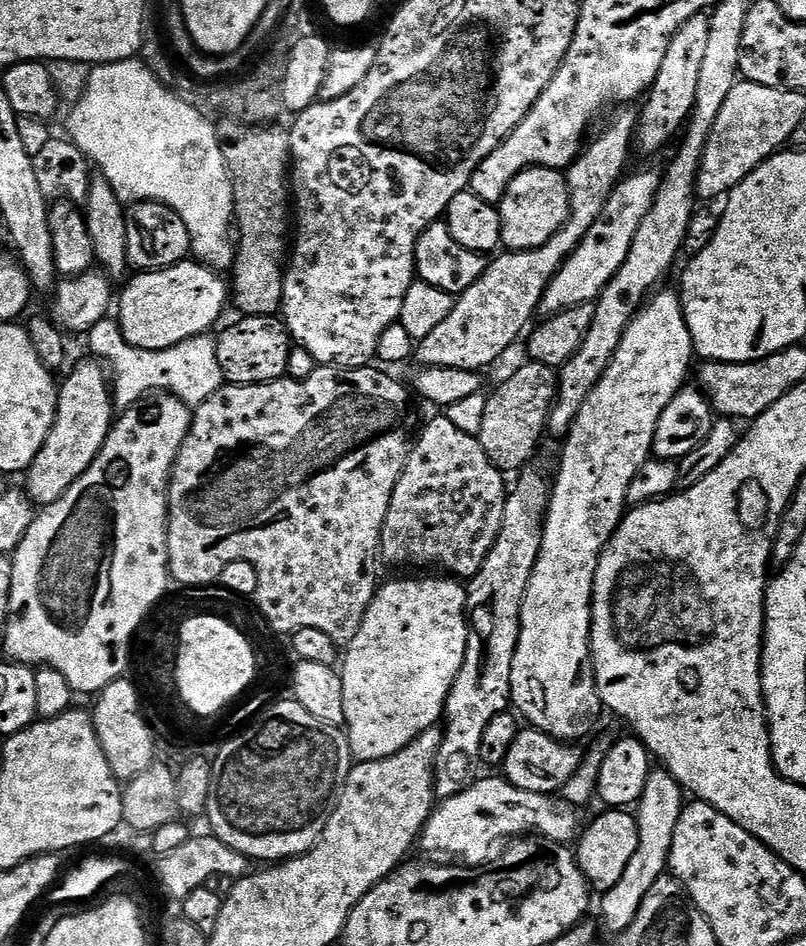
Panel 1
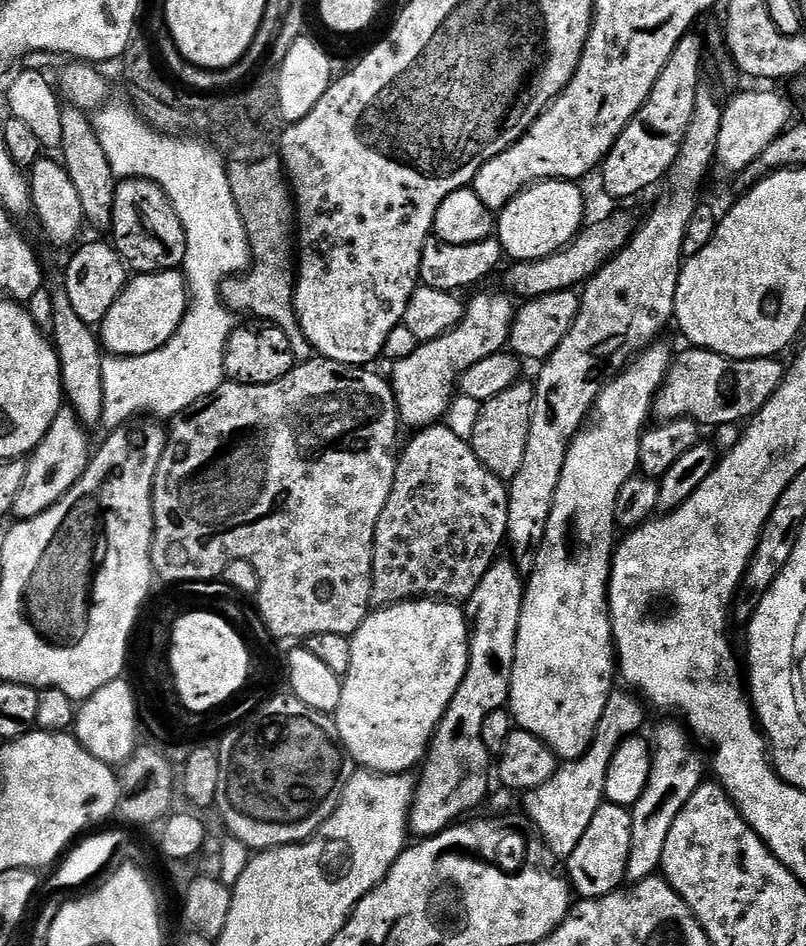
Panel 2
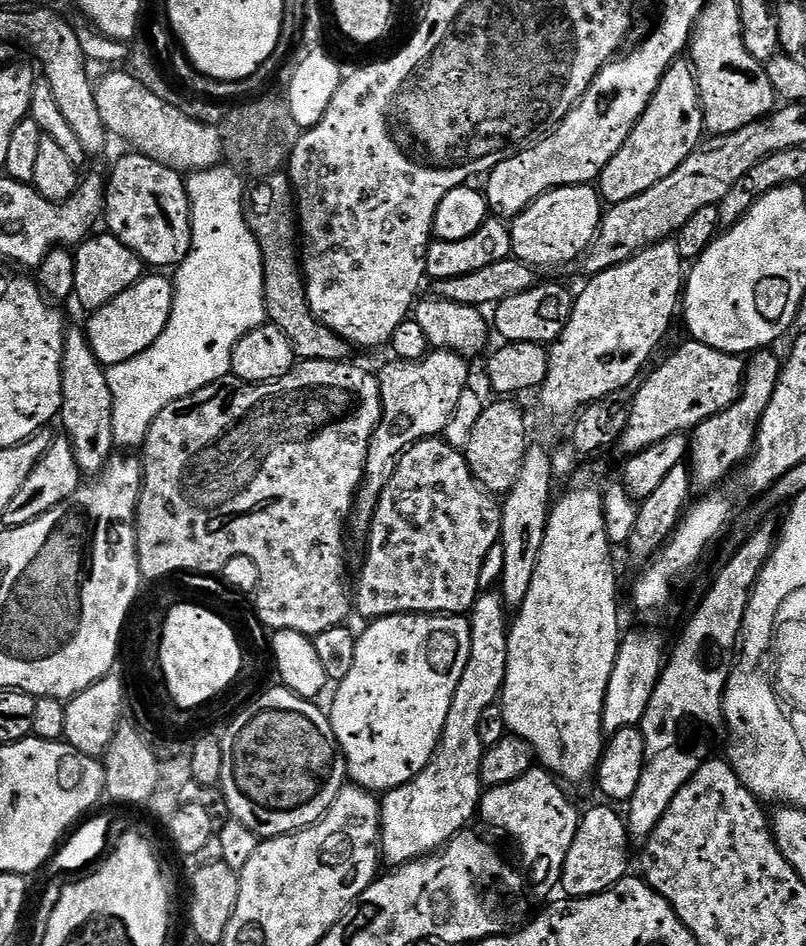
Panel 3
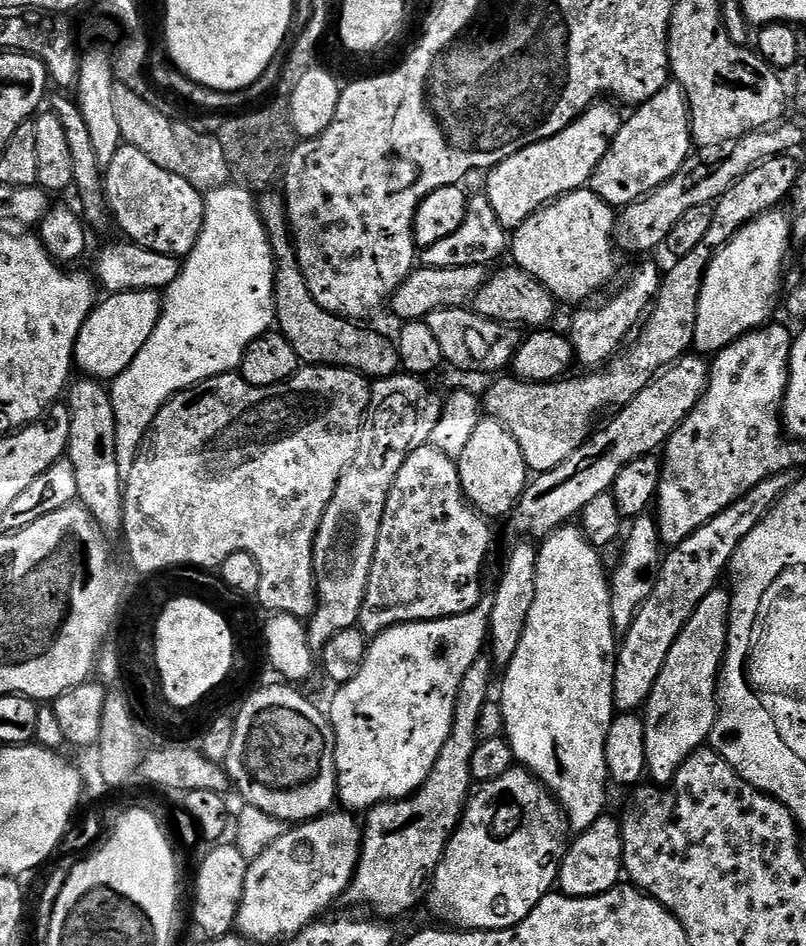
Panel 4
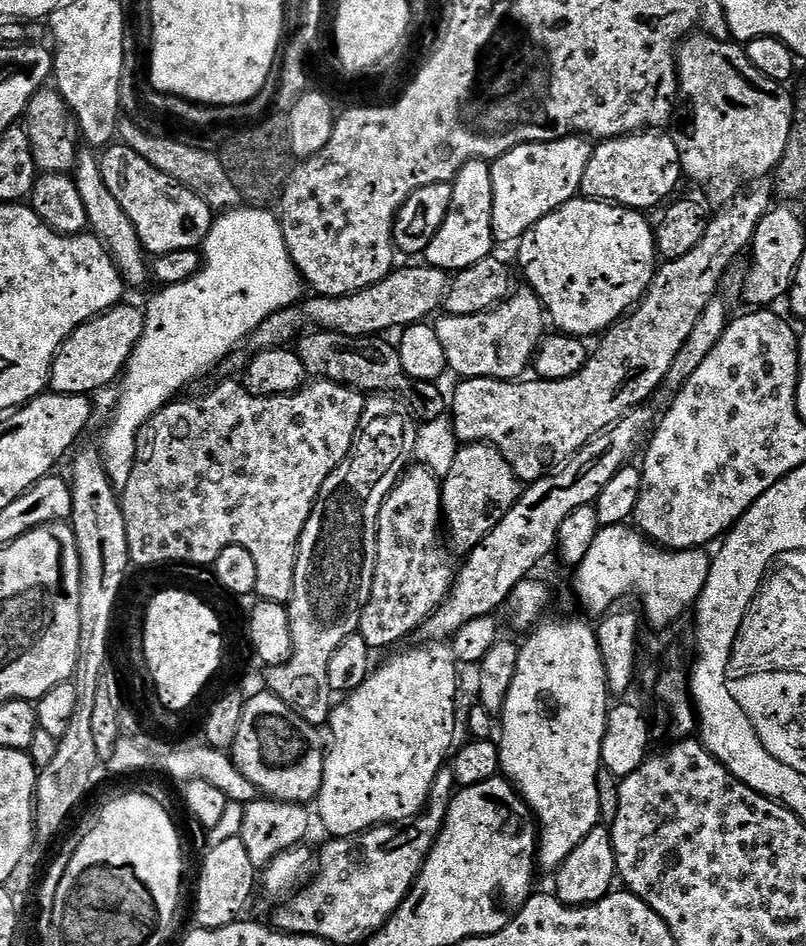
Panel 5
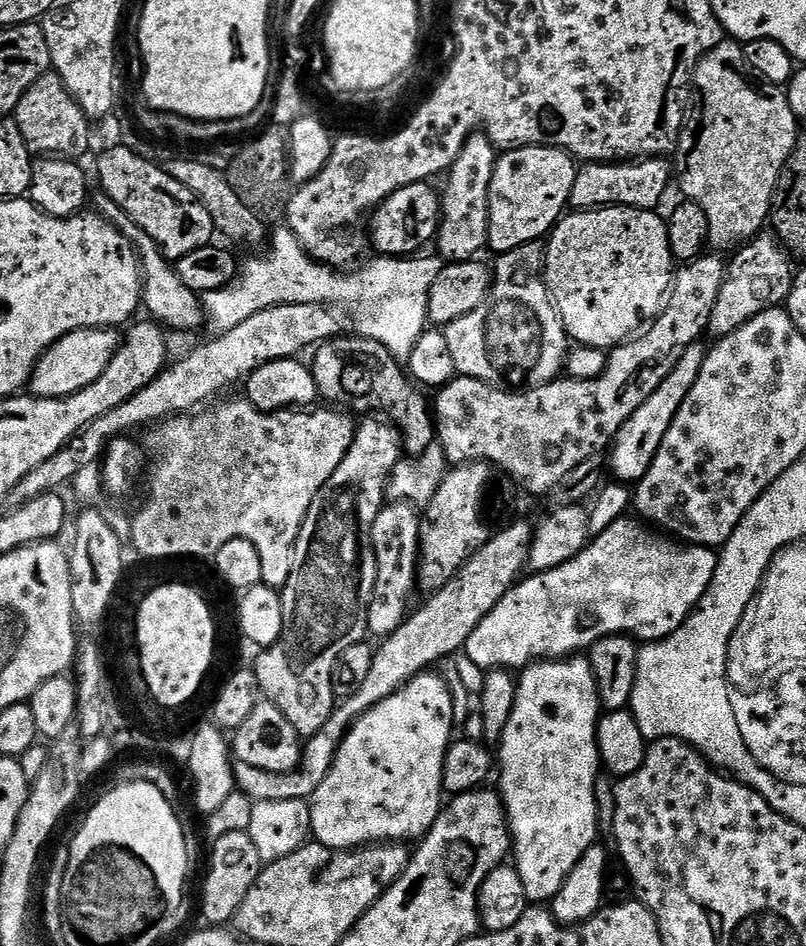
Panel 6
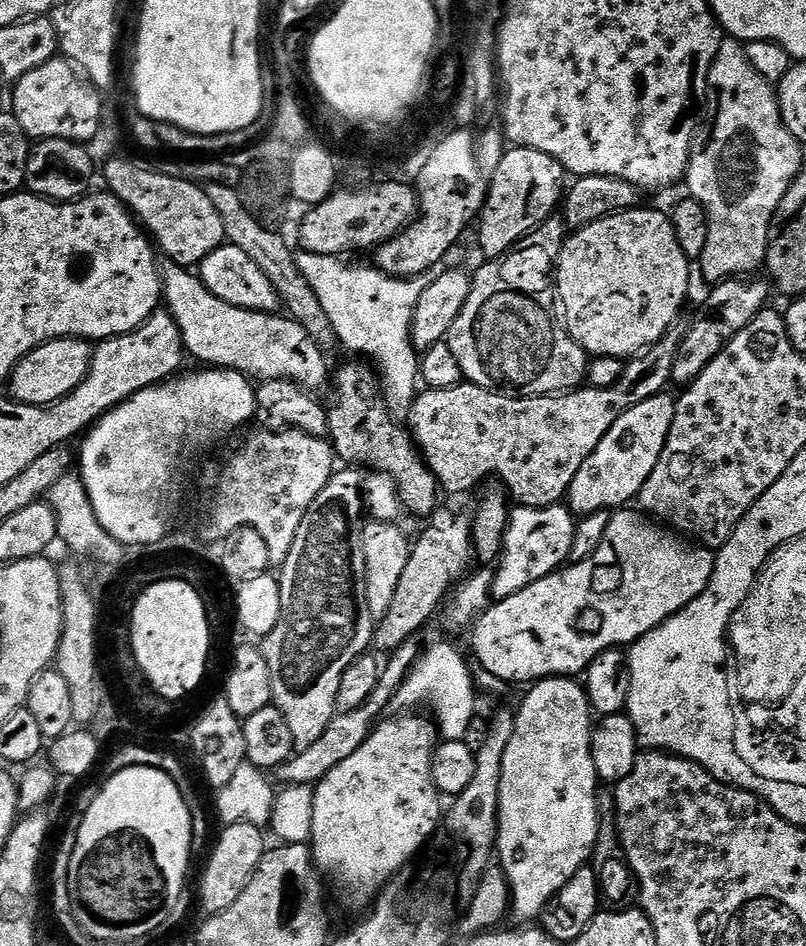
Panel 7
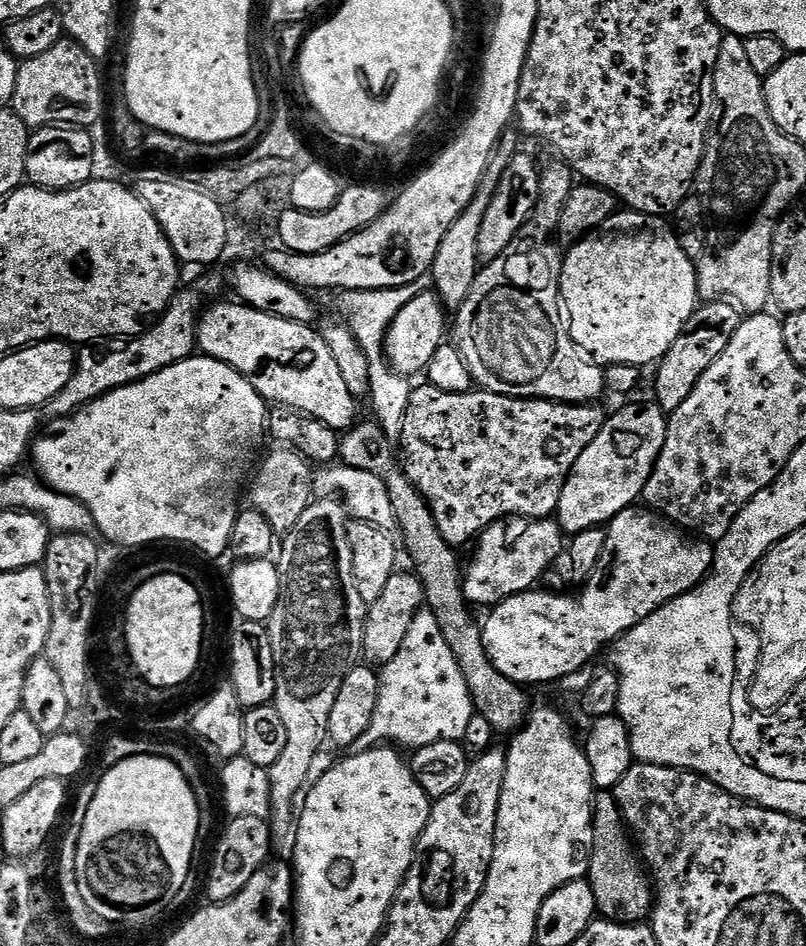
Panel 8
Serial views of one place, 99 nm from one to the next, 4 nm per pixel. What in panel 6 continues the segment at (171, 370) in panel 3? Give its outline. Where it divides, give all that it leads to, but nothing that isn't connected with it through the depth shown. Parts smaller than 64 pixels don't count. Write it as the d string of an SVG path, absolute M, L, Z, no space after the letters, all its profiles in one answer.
M280 226L273 232L276 233L273 236L271 233L264 260L248 260L245 264L243 261L235 282L203 297L202 307L217 333L234 330L234 326L258 314L258 310L272 308L275 304L323 304L347 313L355 335L382 342L398 361L406 362L410 358L418 338L429 327L430 286L434 286L434 278L442 274L445 266L439 255L420 254L415 258L377 255L369 264L361 263L360 272L333 270L313 260L291 228Z

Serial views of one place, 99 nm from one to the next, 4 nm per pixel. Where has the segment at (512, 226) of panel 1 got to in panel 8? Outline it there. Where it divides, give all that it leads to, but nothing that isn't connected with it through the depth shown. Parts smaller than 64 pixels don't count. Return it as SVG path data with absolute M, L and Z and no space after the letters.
M624 210L610 221L611 227L621 228L621 232L593 234L567 249L564 269L558 279L562 308L568 319L568 333L577 349L601 366L655 365L668 353L670 346L674 346L674 338L682 335L686 322L690 322L696 312L695 263L686 250L682 250L680 237L664 223L663 219L646 216L643 212Z

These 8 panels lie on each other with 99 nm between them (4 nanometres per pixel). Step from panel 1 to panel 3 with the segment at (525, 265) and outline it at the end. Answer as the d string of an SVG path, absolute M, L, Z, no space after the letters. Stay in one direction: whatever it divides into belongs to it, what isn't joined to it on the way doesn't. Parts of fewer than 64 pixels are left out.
M432 350L420 360L393 359L391 363L378 372L380 405L384 413L368 447L364 481L360 483L356 507L350 517L351 523L361 530L371 525L382 490L390 482L404 452L419 440L443 434L454 410L458 410L458 398L462 398L469 387L469 361L456 352Z

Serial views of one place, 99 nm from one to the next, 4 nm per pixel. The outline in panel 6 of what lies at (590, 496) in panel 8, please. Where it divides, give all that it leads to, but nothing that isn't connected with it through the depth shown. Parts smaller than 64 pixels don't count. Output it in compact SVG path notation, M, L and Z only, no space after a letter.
M697 342L689 346L686 354L678 358L676 369L668 375L666 382L662 382L662 386L654 390L654 394L650 394L650 398L646 398L646 402L638 406L638 410L634 410L634 414L625 422L622 430L618 430L615 440L610 445L610 472L611 475L612 472L616 475L613 477L617 481L638 482L646 474L646 470L650 470L654 454L658 454L658 446L662 446L662 438L666 430L670 430L674 414L678 414L678 406L682 406L686 394L690 394L690 386L698 382L698 374L702 370L702 362L706 355L705 345L702 345L703 343Z

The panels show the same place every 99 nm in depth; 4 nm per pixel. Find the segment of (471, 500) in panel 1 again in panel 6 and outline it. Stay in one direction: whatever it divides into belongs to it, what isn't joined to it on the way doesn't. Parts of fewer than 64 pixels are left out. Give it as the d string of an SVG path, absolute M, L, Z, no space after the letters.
M385 503L372 527L372 549L376 559L374 594L368 607L368 636L383 638L394 634L410 615L408 603L412 591L418 588L416 565L420 562L420 521L421 513L411 504Z

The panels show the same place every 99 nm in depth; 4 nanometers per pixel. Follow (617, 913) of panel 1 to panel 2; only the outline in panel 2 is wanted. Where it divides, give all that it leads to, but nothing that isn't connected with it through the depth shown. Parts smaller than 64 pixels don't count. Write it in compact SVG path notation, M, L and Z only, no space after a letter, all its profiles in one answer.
M680 722L660 724L656 733L650 736L650 747L653 751L650 778L646 782L646 790L642 790L642 798L638 798L638 802L630 809L632 825L627 875L629 881L645 880L647 876L657 875L662 850L666 844L666 834L670 832L674 818L678 818L694 790L698 790L705 779L705 765L704 768L700 765L700 756L692 749L691 743L693 744L693 741L687 727Z

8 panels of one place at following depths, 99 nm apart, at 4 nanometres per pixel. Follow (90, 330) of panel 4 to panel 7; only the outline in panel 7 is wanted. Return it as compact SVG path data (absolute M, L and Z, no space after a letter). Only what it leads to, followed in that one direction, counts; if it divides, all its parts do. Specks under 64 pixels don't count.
M63 336L60 340L51 340L26 354L18 362L10 377L11 399L18 404L38 404L47 406L63 400L84 381L90 370L94 348L87 340L78 336Z

